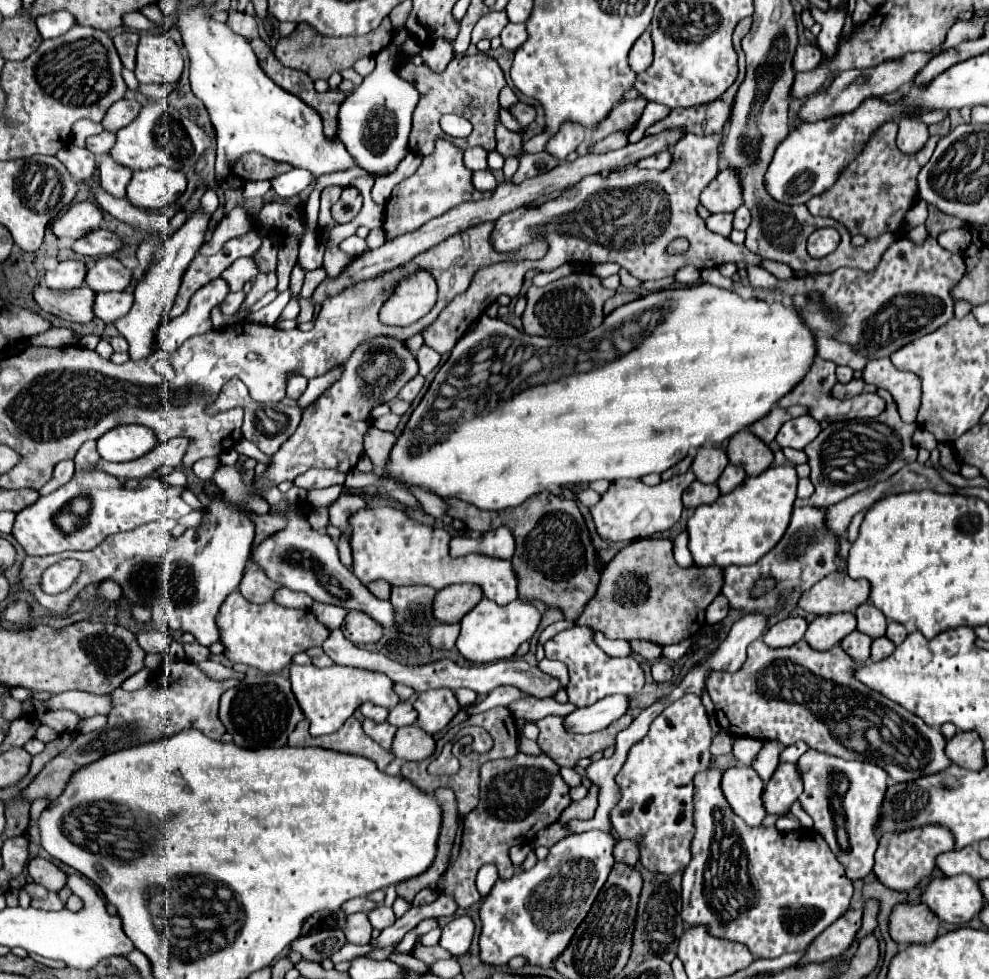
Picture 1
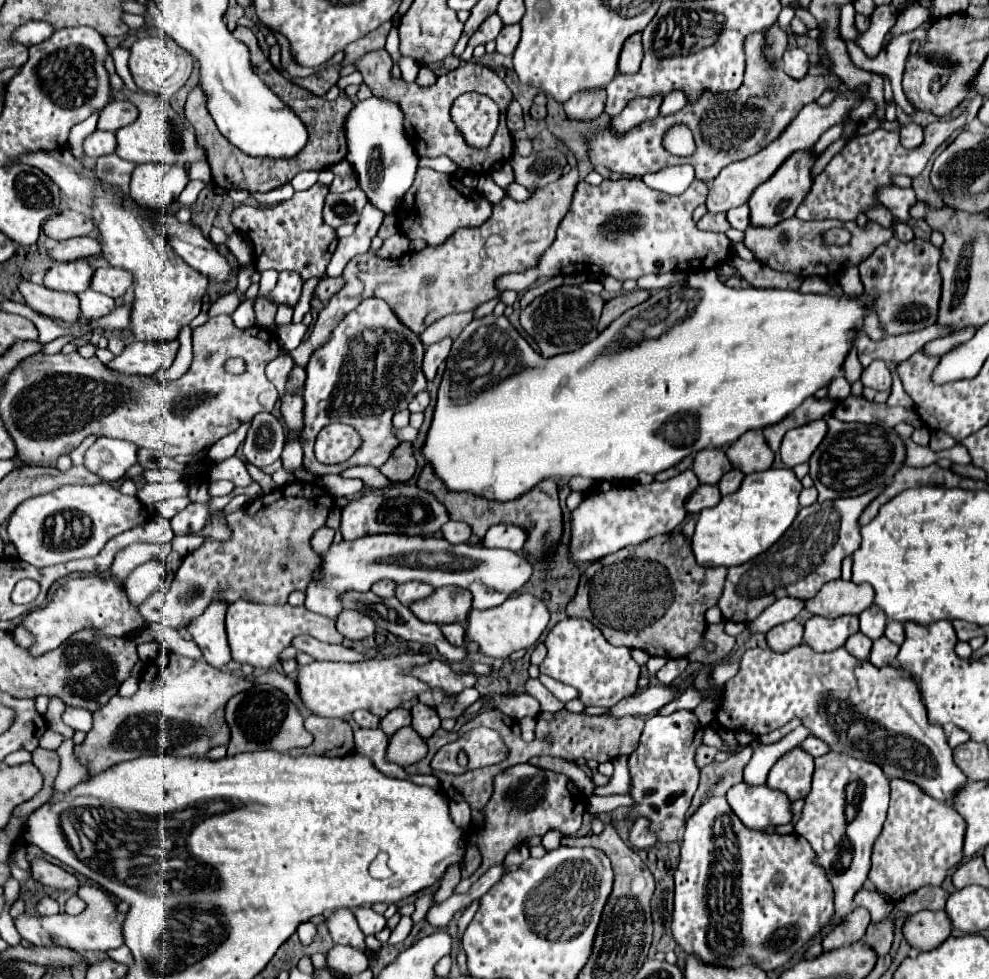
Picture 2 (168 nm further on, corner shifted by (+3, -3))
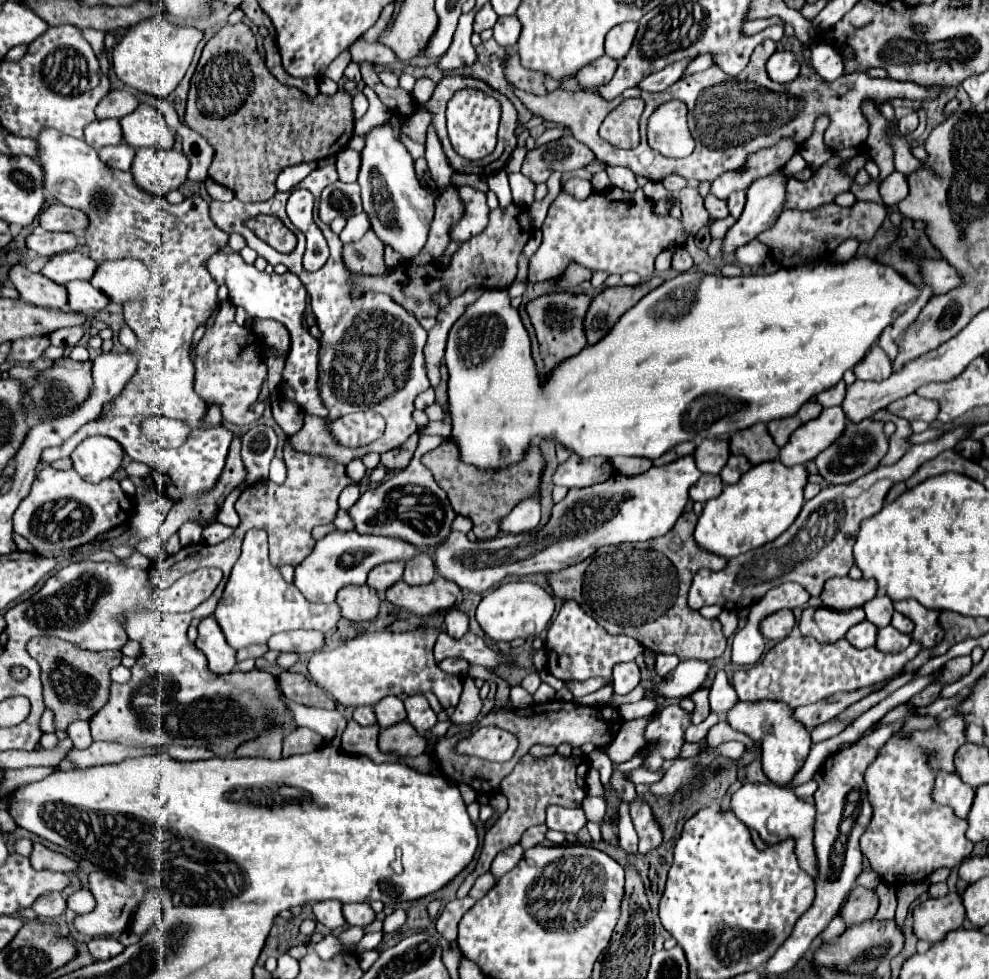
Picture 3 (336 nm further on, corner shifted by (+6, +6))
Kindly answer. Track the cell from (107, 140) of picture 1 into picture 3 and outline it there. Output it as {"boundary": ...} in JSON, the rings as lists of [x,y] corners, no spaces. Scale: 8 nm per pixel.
{"boundary":[[[96,119],[84,129],[84,141],[94,149],[118,145],[122,141],[120,123],[116,119]]]}

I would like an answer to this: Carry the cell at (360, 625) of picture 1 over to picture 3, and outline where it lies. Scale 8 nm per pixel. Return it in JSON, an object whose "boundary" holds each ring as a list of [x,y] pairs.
{"boundary":[[[368,585],[344,587],[338,591],[336,599],[342,617],[348,621],[372,621],[378,615],[380,597]]]}

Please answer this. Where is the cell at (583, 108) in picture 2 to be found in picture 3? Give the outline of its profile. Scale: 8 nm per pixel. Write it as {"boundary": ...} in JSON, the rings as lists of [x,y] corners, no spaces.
{"boundary":[[[604,55],[596,63],[590,63],[588,67],[584,67],[576,75],[576,81],[578,81],[578,85],[582,89],[598,89],[600,85],[604,85],[604,83],[608,83],[612,79],[616,67],[618,67],[618,61]]]}

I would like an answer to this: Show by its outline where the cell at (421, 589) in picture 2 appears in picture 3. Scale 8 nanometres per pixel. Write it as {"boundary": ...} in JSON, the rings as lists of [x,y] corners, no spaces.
{"boundary":[[[420,553],[416,559],[410,559],[404,569],[402,581],[408,585],[428,585],[436,577],[434,563],[428,553]]]}

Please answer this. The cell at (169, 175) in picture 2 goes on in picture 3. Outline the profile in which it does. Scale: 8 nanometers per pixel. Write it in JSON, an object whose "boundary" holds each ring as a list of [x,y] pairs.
{"boundary":[[[144,147],[136,151],[132,163],[132,175],[140,189],[156,195],[168,195],[178,189],[188,175],[190,163],[184,153],[176,149],[156,149]]]}

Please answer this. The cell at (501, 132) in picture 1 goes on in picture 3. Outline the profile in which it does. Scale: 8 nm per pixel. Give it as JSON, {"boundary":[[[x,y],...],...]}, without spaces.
{"boundary":[[[564,135],[556,141],[542,147],[536,147],[526,153],[522,163],[522,175],[532,179],[534,183],[544,183],[552,171],[570,171],[586,167],[596,157],[588,147],[572,139],[572,135]]]}

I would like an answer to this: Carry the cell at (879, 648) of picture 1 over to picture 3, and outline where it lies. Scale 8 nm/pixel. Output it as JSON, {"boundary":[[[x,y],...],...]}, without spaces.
{"boundary":[[[892,625],[878,629],[876,649],[882,653],[900,653],[910,645],[910,635],[896,631]]]}

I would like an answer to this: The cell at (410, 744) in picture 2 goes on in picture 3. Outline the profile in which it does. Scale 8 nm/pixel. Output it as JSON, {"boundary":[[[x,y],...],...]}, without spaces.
{"boundary":[[[400,721],[388,729],[380,731],[380,751],[396,755],[422,755],[426,751],[426,739],[408,723]]]}

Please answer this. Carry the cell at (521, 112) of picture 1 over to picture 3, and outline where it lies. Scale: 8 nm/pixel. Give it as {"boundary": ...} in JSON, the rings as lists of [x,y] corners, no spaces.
{"boundary":[[[512,55],[506,63],[506,77],[510,79],[510,83],[516,87],[516,89],[522,89],[526,93],[532,93],[532,95],[544,95],[546,89],[544,89],[544,73],[540,71],[530,71],[530,69],[524,69],[518,61],[518,55]]]}

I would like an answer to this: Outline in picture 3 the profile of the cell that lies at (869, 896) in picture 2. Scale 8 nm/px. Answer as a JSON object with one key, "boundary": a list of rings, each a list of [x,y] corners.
{"boundary":[[[874,871],[860,873],[858,879],[856,879],[856,885],[862,885],[862,887],[866,887],[866,889],[876,889],[878,883],[880,883],[880,877],[878,877],[878,873],[874,873]]]}

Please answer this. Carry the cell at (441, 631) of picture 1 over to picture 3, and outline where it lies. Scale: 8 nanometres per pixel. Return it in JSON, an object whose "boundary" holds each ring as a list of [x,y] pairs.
{"boundary":[[[450,609],[444,617],[444,629],[450,637],[462,637],[468,631],[468,617],[460,609]]]}

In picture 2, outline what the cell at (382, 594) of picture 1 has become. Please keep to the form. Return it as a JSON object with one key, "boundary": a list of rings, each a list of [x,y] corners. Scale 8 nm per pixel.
{"boundary":[[[379,580],[371,586],[371,592],[375,592],[377,596],[383,596],[383,598],[391,598],[395,594],[395,582],[393,580]]]}

